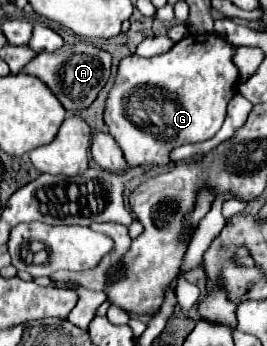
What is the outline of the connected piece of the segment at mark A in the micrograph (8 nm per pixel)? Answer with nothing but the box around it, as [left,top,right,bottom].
[24,42,112,112]

